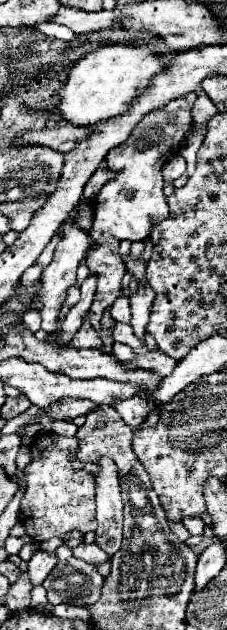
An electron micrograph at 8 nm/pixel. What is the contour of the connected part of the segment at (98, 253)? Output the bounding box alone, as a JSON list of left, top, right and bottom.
[88,238,126,328]

